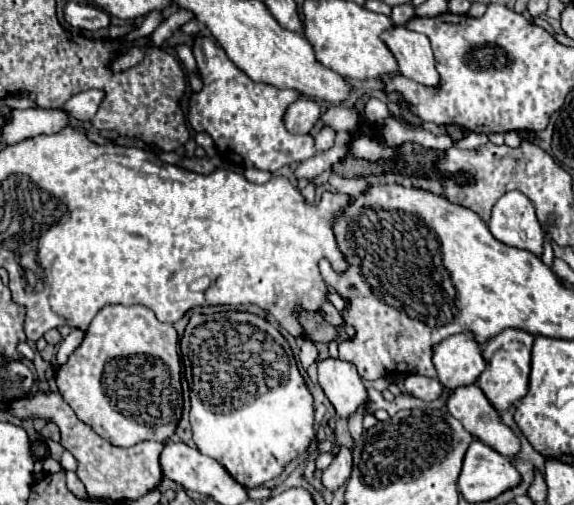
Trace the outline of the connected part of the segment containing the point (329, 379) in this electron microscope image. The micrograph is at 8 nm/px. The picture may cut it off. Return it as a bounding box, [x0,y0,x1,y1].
[318,356,366,418]

